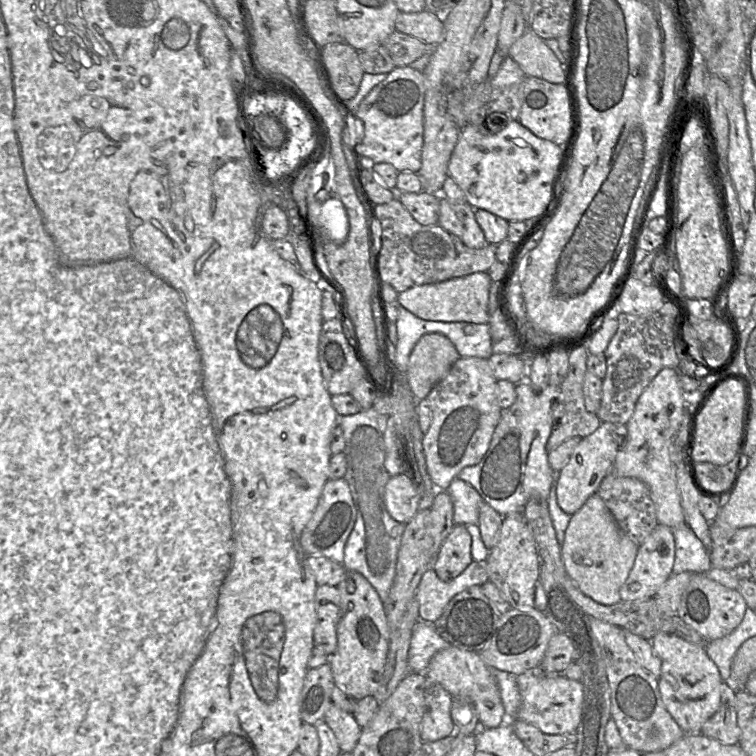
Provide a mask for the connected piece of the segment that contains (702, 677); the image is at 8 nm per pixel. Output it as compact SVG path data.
M658 633L651 644L662 662L658 688L666 709L684 734L701 733L703 724L720 705L723 680L716 664L708 656L705 646L689 643L673 634Z

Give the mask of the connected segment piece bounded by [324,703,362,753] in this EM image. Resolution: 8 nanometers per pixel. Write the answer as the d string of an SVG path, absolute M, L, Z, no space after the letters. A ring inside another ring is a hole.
M333 703L324 715L324 721L332 729L343 753L351 753L361 735L360 726L354 715L348 713Z

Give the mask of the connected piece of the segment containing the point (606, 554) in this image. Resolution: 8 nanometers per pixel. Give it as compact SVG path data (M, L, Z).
M597 493L574 513L565 530L561 557L568 576L586 596L603 605L620 601L619 590L634 564L638 546L617 525Z

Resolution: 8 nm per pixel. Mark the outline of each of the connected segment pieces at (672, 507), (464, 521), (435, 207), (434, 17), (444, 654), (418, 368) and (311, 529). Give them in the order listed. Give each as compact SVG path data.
M663 368L639 396L628 422L627 438L619 449L610 472L619 477L633 477L644 482L654 503L658 524L671 529L686 526L676 487L679 463L685 469L683 449L687 435L687 407L691 398L680 386L678 370Z
M455 477L446 489L453 504L455 525L478 525L479 508L484 502L479 493L465 481Z
M422 190L419 193L398 192L397 198L421 225L438 224L440 194Z
M428 10L417 13L399 12L395 21L395 30L434 47L442 40L444 34L442 15Z
M449 646L431 658L424 674L428 680L438 683L448 691L453 699L471 701L476 708L479 721L486 729L499 727L507 721L497 683L478 652Z
M441 333L424 334L408 361L407 381L418 400L428 396L460 357L451 340Z
M344 478L325 483L316 509L303 529L300 544L307 555L322 555L337 563L343 564L344 548L354 527L357 511Z

